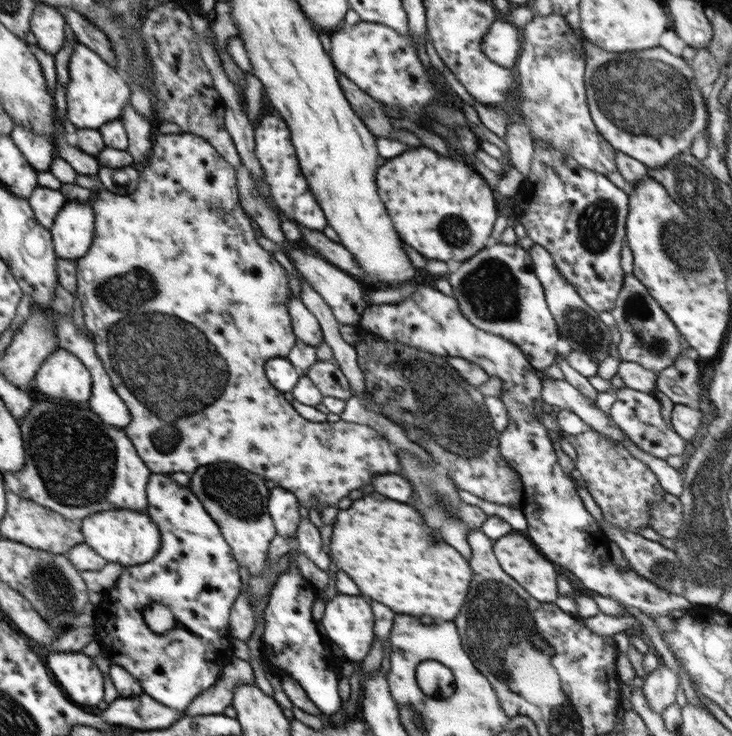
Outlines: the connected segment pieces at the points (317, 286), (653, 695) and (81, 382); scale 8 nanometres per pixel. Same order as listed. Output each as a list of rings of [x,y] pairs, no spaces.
[[[295,243],[287,250],[288,258],[305,280],[318,294],[324,299],[324,302],[332,309],[336,320],[342,325],[356,325],[361,320],[364,309],[367,307],[363,299],[364,291],[360,287],[359,280],[348,275],[337,266],[332,265],[322,257],[316,257],[307,254],[302,248],[301,243]]]
[[[665,663],[659,664],[656,670],[648,673],[643,686],[650,710],[662,714],[666,707],[676,700],[678,676]]]
[[[56,349],[41,364],[36,376],[36,390],[72,402],[87,402],[91,397],[92,377],[84,363],[68,350]]]

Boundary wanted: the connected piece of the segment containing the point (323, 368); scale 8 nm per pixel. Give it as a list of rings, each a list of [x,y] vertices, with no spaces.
[[[317,360],[306,376],[325,397],[346,401],[353,395],[347,378],[334,360]]]

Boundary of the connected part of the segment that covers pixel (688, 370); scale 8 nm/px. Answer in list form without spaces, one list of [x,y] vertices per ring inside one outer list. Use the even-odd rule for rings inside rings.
[[[680,335],[680,342],[682,343],[682,350],[677,358],[677,361],[674,361],[672,366],[664,368],[657,374],[656,386],[655,388],[663,392],[672,400],[674,404],[683,404],[690,408],[700,410],[700,385],[698,385],[698,368],[696,368],[696,362],[692,358],[688,357],[688,348],[691,346],[688,344],[687,340]]]

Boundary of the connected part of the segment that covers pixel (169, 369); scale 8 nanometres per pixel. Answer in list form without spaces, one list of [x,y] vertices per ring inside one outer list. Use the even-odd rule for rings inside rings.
[[[192,133],[160,134],[153,139],[152,152],[142,172],[138,186],[125,198],[112,197],[106,189],[95,193],[91,207],[95,216],[95,234],[89,251],[75,260],[77,266],[77,297],[82,305],[84,324],[93,338],[95,351],[109,374],[114,388],[126,386],[138,402],[152,410],[162,426],[152,434],[146,452],[140,458],[152,472],[194,472],[200,466],[218,462],[234,463],[241,470],[271,480],[297,497],[299,505],[321,513],[323,508],[342,506],[344,496],[364,484],[370,484],[374,474],[394,472],[400,474],[400,459],[396,450],[370,425],[346,422],[311,422],[304,419],[284,397],[284,393],[272,386],[265,373],[267,360],[284,358],[297,343],[289,313],[291,284],[285,268],[256,241],[252,219],[241,207],[237,191],[237,173],[234,168],[205,138]]]

